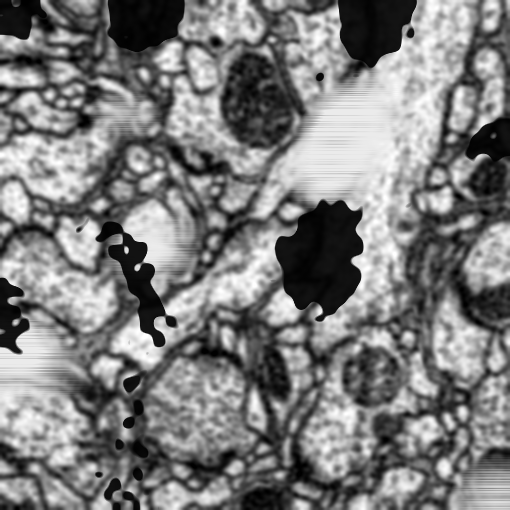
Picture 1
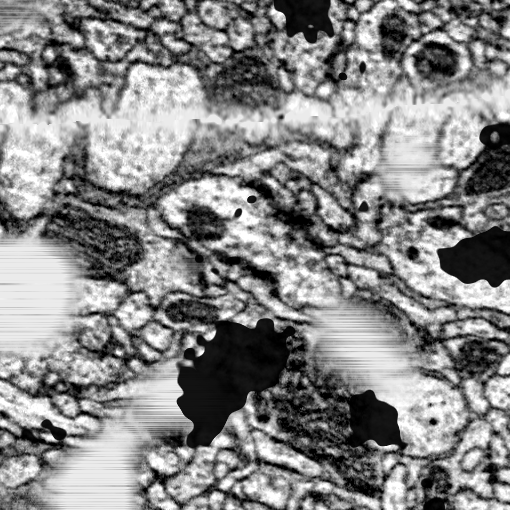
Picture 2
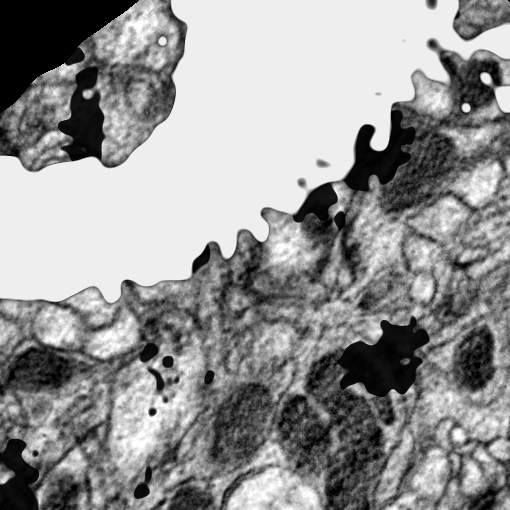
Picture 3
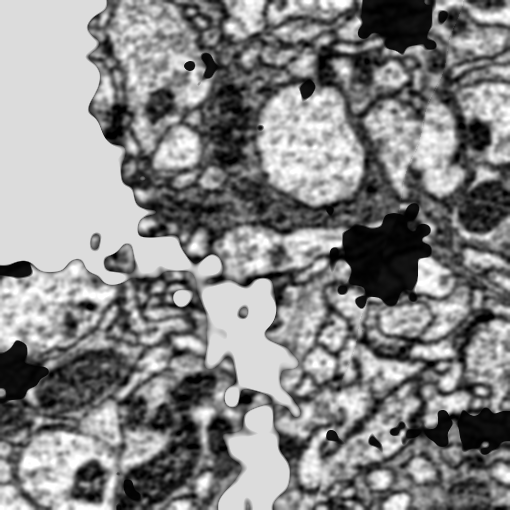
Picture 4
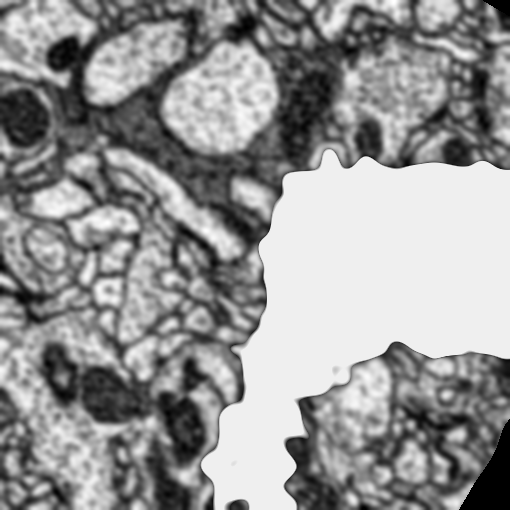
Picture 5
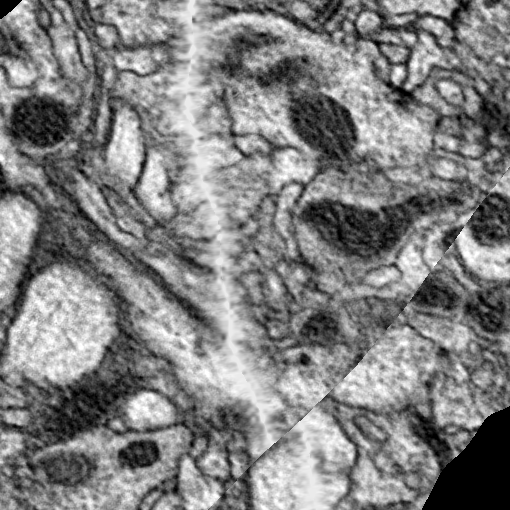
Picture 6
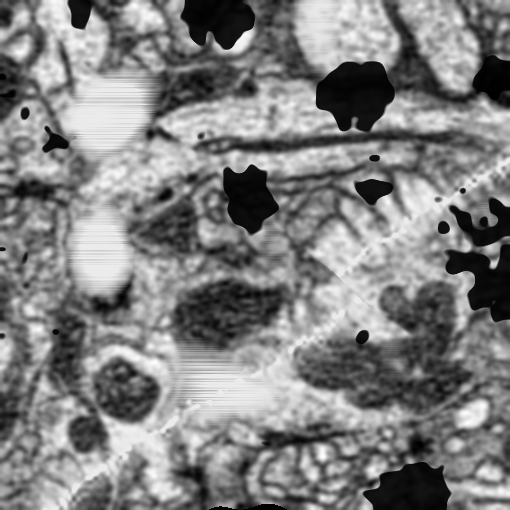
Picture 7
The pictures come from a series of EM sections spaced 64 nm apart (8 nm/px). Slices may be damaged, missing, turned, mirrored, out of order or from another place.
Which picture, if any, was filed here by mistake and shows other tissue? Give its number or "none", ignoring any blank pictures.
1

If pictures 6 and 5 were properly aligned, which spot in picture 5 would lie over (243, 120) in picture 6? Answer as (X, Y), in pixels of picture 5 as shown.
(83, 317)

